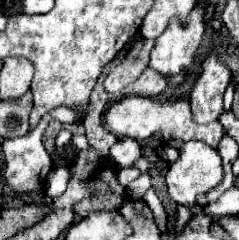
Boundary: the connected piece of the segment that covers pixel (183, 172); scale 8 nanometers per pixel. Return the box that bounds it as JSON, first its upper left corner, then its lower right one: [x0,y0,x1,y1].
[166,142,222,206]

